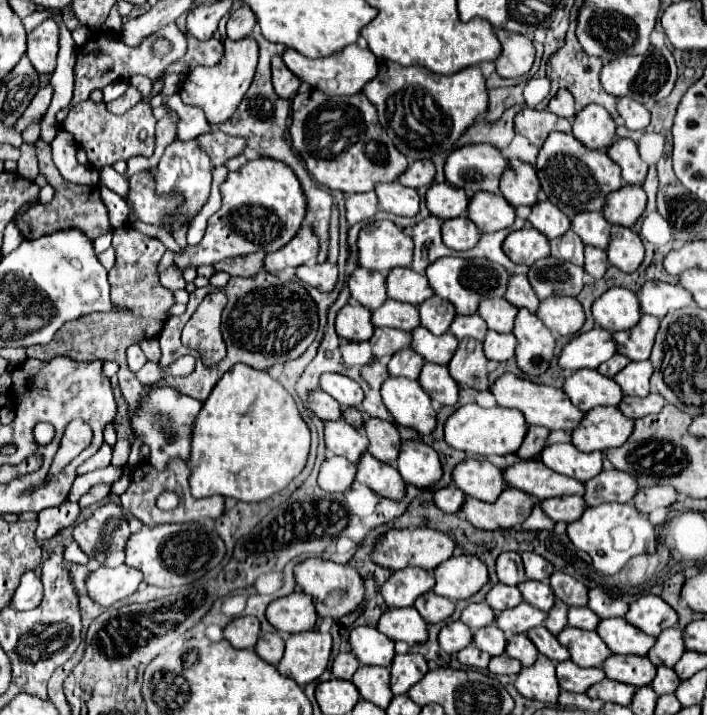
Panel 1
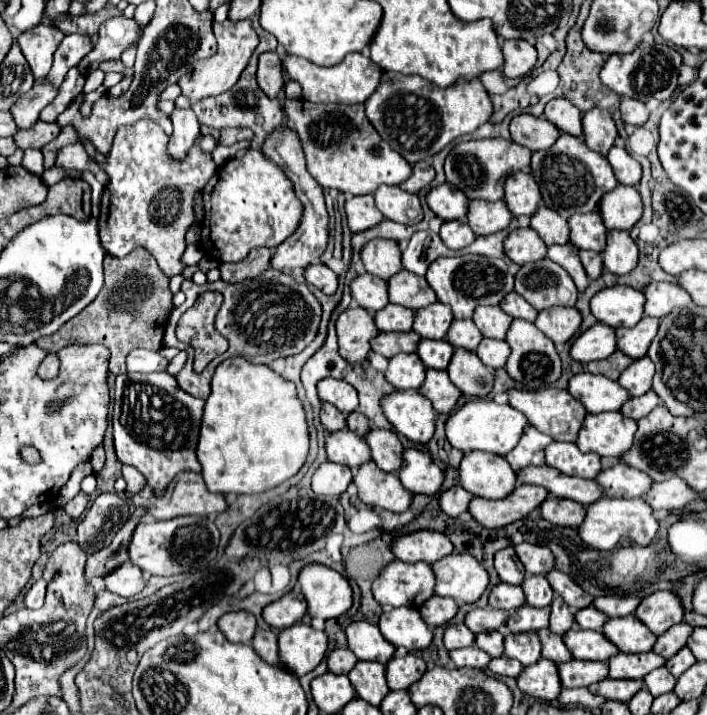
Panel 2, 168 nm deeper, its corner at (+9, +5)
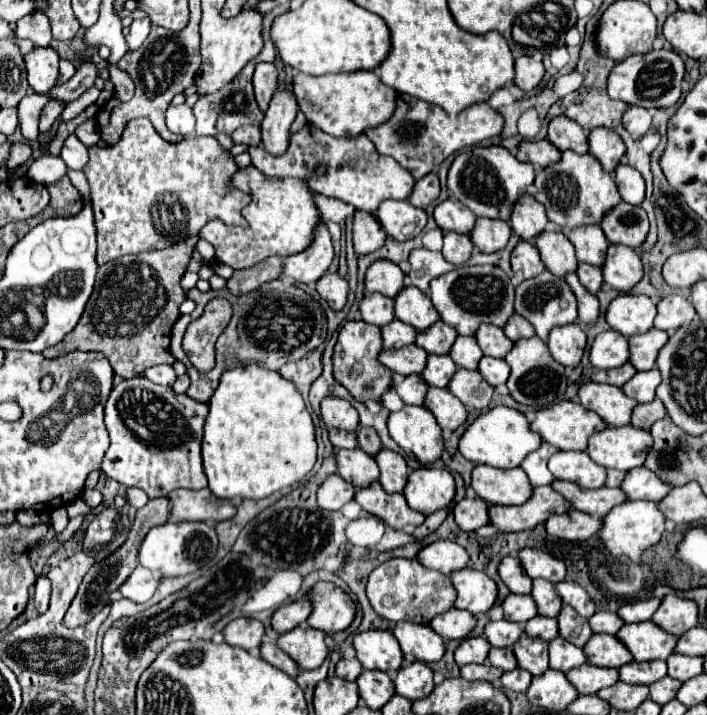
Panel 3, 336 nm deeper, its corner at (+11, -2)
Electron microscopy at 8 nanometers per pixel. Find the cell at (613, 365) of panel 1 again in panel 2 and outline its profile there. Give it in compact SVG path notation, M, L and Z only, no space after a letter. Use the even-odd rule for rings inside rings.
M616 351L612 353L608 359L602 359L602 361L592 361L588 363L588 371L590 373L598 373L598 375L604 375L608 379L618 379L620 373L632 365L632 357L624 355L622 351Z

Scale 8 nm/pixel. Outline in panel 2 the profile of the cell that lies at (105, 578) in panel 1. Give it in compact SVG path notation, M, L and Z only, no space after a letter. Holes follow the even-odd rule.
M126 563L118 567L116 573L110 573L110 577L106 577L104 583L110 593L116 593L120 597L134 597L136 593L144 589L146 579L144 579L142 569L138 569L132 563Z

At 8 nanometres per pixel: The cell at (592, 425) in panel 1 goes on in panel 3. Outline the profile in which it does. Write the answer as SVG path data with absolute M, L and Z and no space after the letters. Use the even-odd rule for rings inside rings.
M608 426L604 432L596 432L588 440L586 454L604 468L632 470L642 466L646 458L646 448L652 444L652 438L646 430L634 426Z

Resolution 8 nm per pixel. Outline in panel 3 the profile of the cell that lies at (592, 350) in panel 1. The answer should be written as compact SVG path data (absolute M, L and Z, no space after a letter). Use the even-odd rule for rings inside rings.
M606 330L606 332L598 334L588 352L590 364L594 368L604 368L604 370L622 366L624 362L628 362L628 356L630 356L628 340L614 330Z

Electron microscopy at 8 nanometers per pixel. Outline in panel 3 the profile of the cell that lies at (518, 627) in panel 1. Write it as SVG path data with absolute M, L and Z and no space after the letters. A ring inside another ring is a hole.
M534 616L532 620L526 622L526 628L524 628L524 634L526 636L532 636L532 638L540 638L540 640L552 640L558 636L558 622L556 618L544 618L544 616Z

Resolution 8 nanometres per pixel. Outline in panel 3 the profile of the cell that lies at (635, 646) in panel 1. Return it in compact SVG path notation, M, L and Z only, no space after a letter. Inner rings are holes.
M638 622L638 624L624 624L616 638L630 648L630 654L636 662L646 660L666 660L676 646L678 636L672 636L658 628L652 622Z

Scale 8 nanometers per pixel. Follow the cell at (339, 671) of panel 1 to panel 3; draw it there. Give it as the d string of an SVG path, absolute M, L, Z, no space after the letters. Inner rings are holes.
M340 658L338 664L336 664L336 676L344 678L344 680L352 682L352 680L356 680L360 676L360 672L362 672L362 664L356 658L350 658L350 660Z

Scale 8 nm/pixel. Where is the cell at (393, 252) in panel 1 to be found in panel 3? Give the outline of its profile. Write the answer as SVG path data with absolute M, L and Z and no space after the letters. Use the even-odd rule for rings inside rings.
M376 260L368 266L364 284L366 284L366 290L380 292L384 296L394 298L396 292L400 292L404 286L404 272L400 270L398 264L390 260Z

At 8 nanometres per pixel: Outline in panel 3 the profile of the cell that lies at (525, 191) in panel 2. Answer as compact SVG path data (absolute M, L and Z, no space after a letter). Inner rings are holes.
M530 194L520 196L520 200L516 200L516 208L512 210L512 218L510 218L510 226L512 230L524 238L524 240L534 240L548 224L544 206L534 200Z

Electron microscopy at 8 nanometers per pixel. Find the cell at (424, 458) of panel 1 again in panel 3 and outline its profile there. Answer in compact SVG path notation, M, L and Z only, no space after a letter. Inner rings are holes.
M416 468L408 474L404 496L410 508L422 514L430 514L440 508L448 508L454 498L456 486L448 470Z

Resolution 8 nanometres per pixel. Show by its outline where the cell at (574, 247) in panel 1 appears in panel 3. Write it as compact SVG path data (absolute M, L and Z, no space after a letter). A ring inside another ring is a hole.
M568 272L568 276L564 276L564 280L572 288L576 300L578 300L578 318L580 318L578 322L592 324L598 318L598 298L580 284L576 272Z

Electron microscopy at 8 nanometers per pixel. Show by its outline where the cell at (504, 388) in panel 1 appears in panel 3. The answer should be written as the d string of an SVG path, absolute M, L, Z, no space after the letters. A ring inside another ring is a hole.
M562 400L536 412L530 428L558 450L586 450L588 438L606 428L606 422L578 402Z

